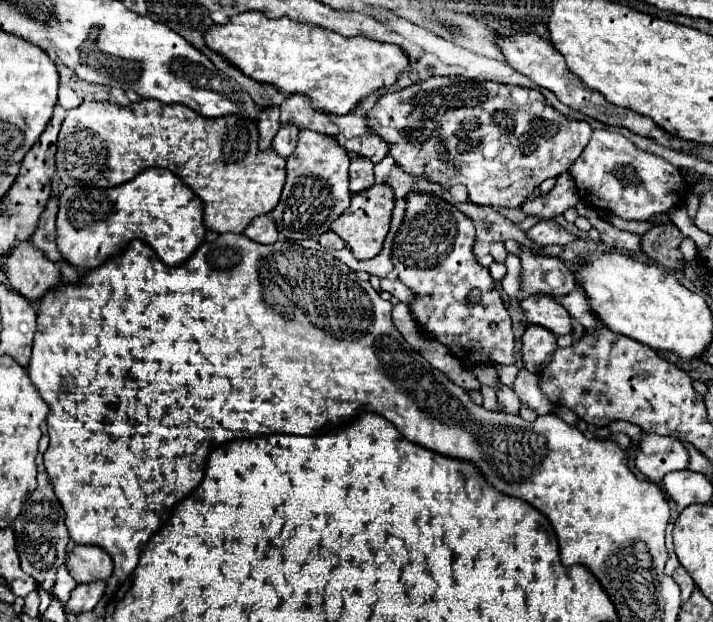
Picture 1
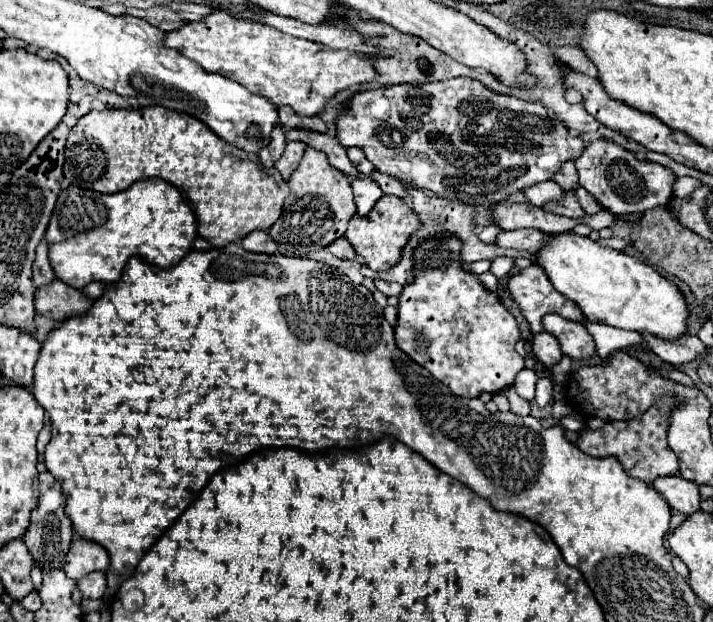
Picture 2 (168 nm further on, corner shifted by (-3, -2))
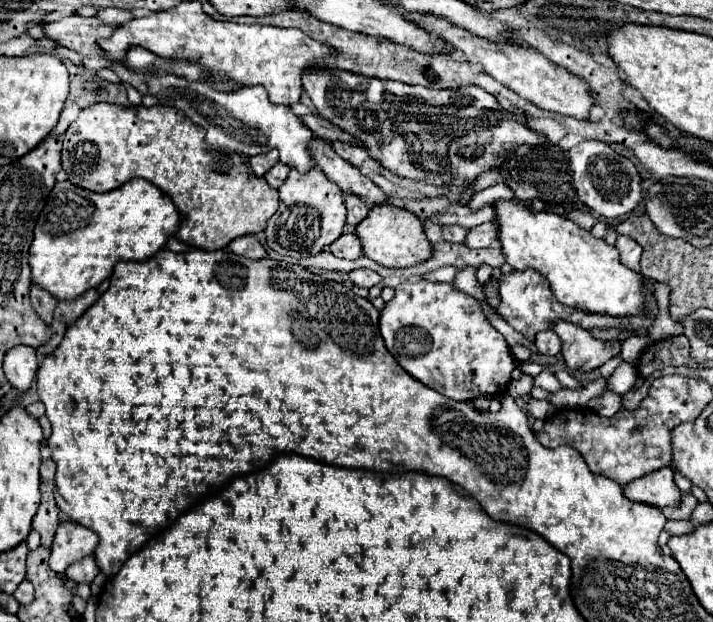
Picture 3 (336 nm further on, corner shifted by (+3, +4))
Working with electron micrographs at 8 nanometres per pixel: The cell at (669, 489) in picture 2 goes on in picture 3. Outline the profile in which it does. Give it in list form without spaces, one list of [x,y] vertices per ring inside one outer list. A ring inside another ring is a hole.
[[[663,467],[623,485],[623,493],[629,497],[629,501],[647,503],[659,509],[675,507],[681,501],[681,491],[673,481],[671,467]]]

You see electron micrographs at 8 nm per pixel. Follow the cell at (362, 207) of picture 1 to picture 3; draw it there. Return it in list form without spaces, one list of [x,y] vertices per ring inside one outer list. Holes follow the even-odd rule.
[[[395,205],[371,207],[369,215],[355,227],[355,233],[359,233],[365,255],[383,267],[411,267],[431,257],[431,241],[425,237],[423,221]]]

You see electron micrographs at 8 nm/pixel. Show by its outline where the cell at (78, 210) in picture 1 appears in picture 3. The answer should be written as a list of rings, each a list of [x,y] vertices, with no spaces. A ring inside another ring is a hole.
[[[131,179],[115,191],[93,193],[81,187],[75,187],[69,181],[55,183],[47,205],[43,207],[35,231],[33,243],[29,247],[29,265],[31,265],[31,283],[47,289],[57,301],[75,299],[87,289],[97,287],[101,281],[111,277],[113,267],[119,261],[145,261],[165,247],[167,239],[177,231],[179,211],[175,209],[171,197],[159,191],[155,185],[143,179]]]

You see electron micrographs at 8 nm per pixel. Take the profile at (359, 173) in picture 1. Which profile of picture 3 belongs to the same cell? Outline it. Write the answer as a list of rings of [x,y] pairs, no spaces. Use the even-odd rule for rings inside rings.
[[[347,195],[345,205],[347,205],[347,229],[355,229],[355,225],[359,225],[367,217],[369,205],[355,195]]]

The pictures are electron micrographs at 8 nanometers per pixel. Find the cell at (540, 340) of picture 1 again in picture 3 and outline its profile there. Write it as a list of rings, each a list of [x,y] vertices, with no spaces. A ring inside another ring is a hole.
[[[543,331],[535,337],[535,345],[541,355],[557,355],[561,351],[561,339],[553,331]]]

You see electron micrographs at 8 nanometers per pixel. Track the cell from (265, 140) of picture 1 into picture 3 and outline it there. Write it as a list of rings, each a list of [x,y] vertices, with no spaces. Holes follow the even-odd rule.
[[[275,149],[269,151],[267,155],[255,155],[255,157],[249,159],[251,171],[253,171],[257,177],[263,177],[263,175],[277,163],[277,159],[279,159],[279,153],[277,153]]]

